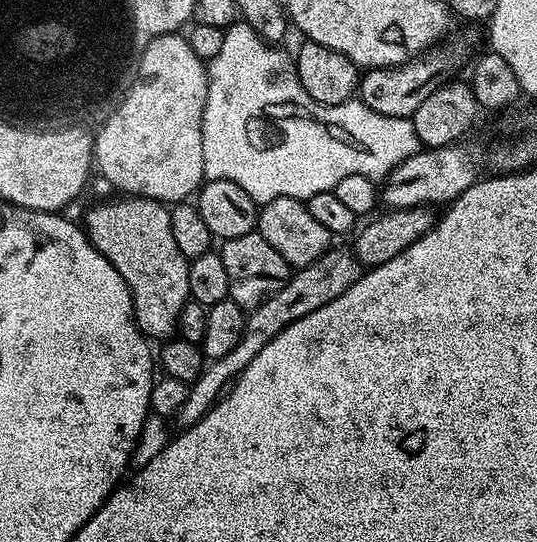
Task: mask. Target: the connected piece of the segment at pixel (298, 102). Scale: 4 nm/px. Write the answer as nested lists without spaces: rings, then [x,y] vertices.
[[[244,22],[232,24],[231,27],[224,29],[224,34],[223,47],[219,50],[219,54],[215,54],[215,58],[208,61],[207,64],[209,89],[207,90],[207,102],[203,110],[203,122],[201,123],[205,180],[235,182],[235,186],[240,186],[241,189],[247,190],[247,194],[251,194],[251,198],[259,206],[284,196],[308,201],[310,196],[333,189],[339,182],[339,178],[347,178],[347,174],[363,174],[375,182],[384,181],[407,158],[411,158],[416,152],[422,151],[423,146],[419,142],[419,134],[415,134],[415,126],[412,119],[380,116],[371,111],[367,105],[362,104],[360,99],[357,98],[342,104],[336,104],[335,106],[327,106],[326,104],[315,102],[315,98],[311,98],[311,94],[307,94],[307,90],[303,90],[303,86],[299,82],[299,74],[297,73],[294,57],[290,53],[288,56],[287,53],[280,52],[282,50],[280,47],[268,44],[250,24]]]

